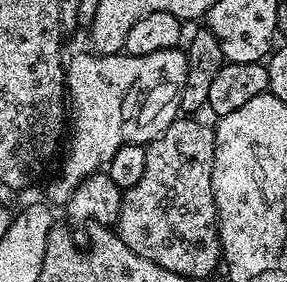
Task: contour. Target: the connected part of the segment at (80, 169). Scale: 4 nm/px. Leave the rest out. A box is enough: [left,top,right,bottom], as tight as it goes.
[46,47,187,204]

